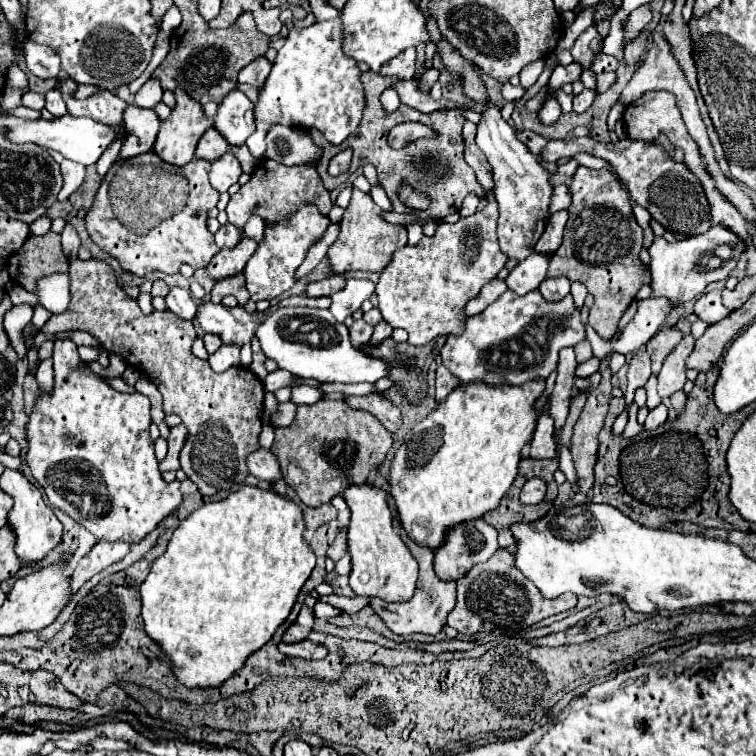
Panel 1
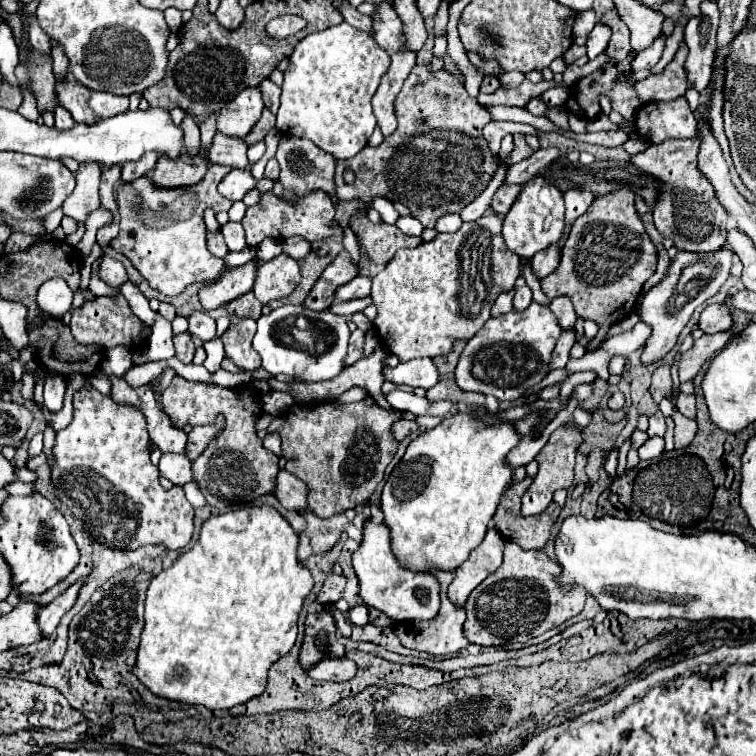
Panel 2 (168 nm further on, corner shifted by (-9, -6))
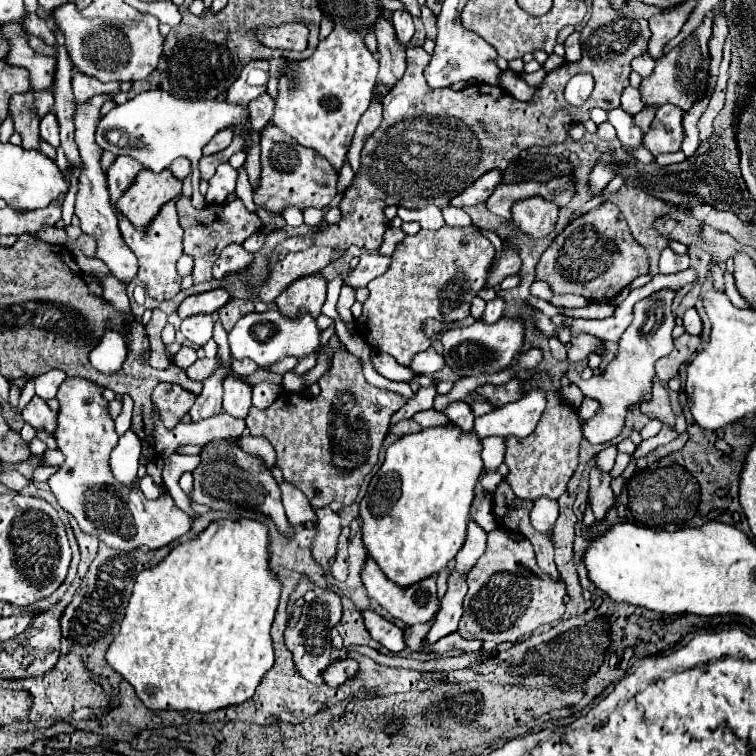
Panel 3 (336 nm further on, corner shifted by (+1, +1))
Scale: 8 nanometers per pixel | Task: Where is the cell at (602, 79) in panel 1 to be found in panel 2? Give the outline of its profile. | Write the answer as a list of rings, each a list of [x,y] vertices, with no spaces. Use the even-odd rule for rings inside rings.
[[[682,41],[674,59],[666,65],[666,69],[662,73],[658,73],[658,75],[650,73],[646,79],[642,79],[634,85],[634,91],[638,93],[642,103],[672,101],[680,95],[685,95],[688,85],[686,85],[686,73],[682,69],[682,65],[686,61],[686,55],[688,55],[688,47]]]

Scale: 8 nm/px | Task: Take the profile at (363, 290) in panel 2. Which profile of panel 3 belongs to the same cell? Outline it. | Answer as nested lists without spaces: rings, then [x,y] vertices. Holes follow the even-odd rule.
[[[364,252],[360,256],[360,264],[348,274],[346,284],[352,286],[352,288],[366,286],[376,276],[382,276],[388,270],[388,266],[390,266],[390,258],[388,256],[374,254],[374,252]]]

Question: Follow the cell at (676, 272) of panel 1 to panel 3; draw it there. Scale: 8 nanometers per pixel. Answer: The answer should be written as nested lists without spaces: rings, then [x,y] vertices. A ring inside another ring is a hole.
[[[660,290],[660,292],[652,294],[650,298],[640,300],[634,306],[634,320],[618,340],[618,354],[604,368],[602,374],[590,378],[590,380],[580,380],[580,376],[577,375],[572,364],[565,374],[565,376],[578,384],[578,388],[580,388],[584,396],[590,396],[590,398],[598,400],[598,404],[600,404],[596,416],[582,422],[582,434],[590,444],[606,444],[612,438],[616,438],[624,428],[626,412],[630,408],[640,406],[642,402],[650,400],[652,382],[654,382],[654,364],[656,364],[658,358],[668,356],[672,352],[672,348],[674,348],[672,346],[672,328],[674,328],[672,300],[674,300],[674,296],[676,296],[676,292]],[[650,312],[656,314],[656,332],[642,334],[642,326],[646,324]]]

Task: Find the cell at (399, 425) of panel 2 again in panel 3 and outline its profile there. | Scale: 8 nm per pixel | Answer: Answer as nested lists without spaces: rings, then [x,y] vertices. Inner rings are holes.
[[[402,420],[402,422],[398,422],[398,424],[394,424],[394,426],[390,426],[390,432],[392,434],[396,434],[396,436],[406,436],[406,434],[416,434],[416,432],[420,432],[422,430],[422,426],[416,422],[416,420]]]

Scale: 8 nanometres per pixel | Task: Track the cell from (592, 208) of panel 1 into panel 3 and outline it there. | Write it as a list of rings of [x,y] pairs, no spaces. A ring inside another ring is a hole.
[[[612,202],[570,222],[536,264],[536,280],[548,282],[556,294],[578,294],[592,302],[618,294],[640,274],[648,274],[646,250],[630,236],[620,208]]]

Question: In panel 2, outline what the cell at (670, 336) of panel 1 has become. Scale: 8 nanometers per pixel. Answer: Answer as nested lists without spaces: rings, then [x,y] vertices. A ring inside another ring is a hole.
[[[660,365],[654,375],[652,375],[652,385],[650,385],[650,393],[654,397],[656,403],[660,403],[662,397],[670,395],[672,389],[672,377],[670,377],[670,365]]]

